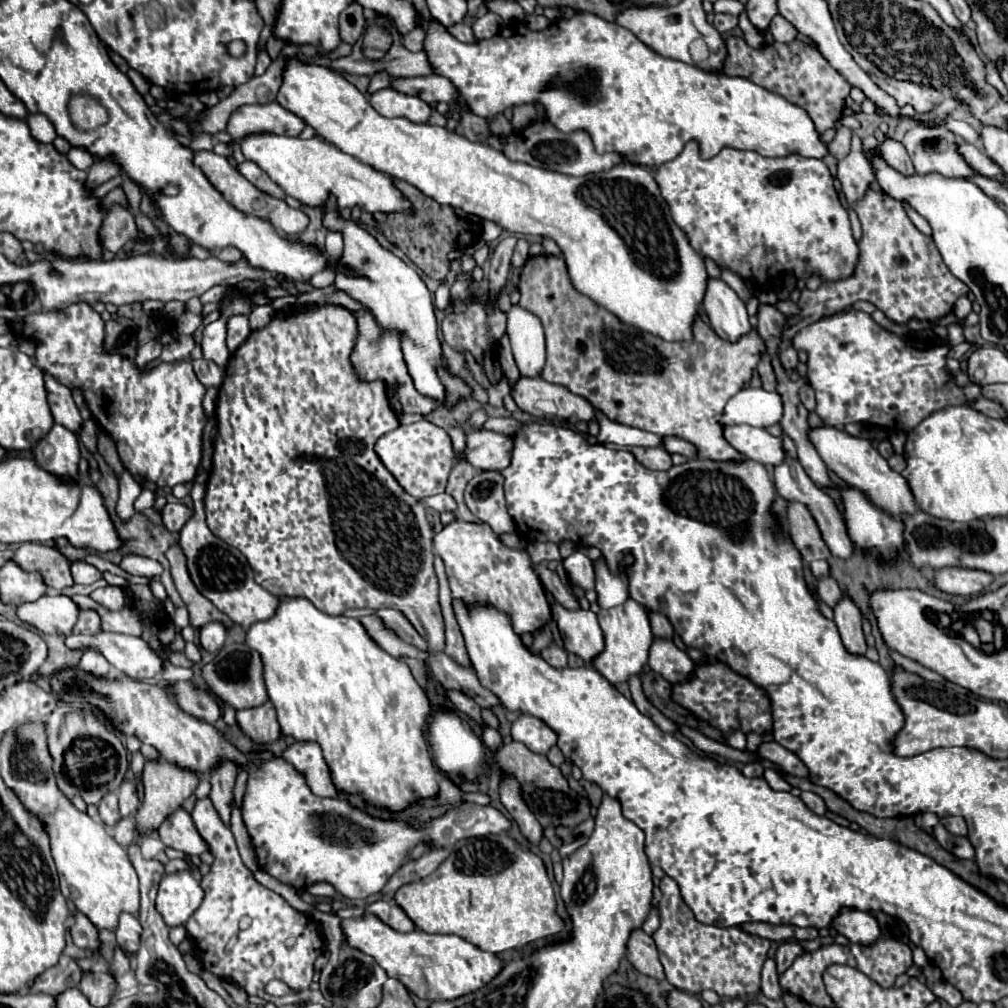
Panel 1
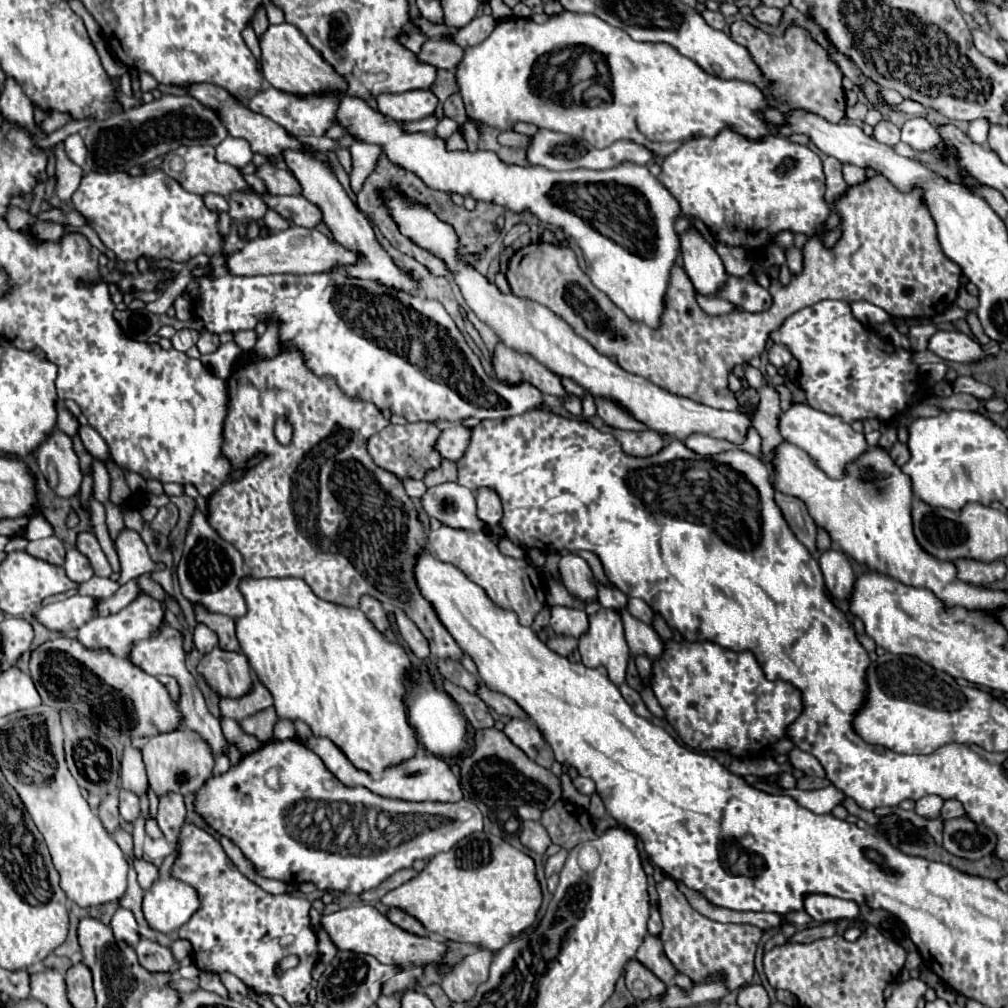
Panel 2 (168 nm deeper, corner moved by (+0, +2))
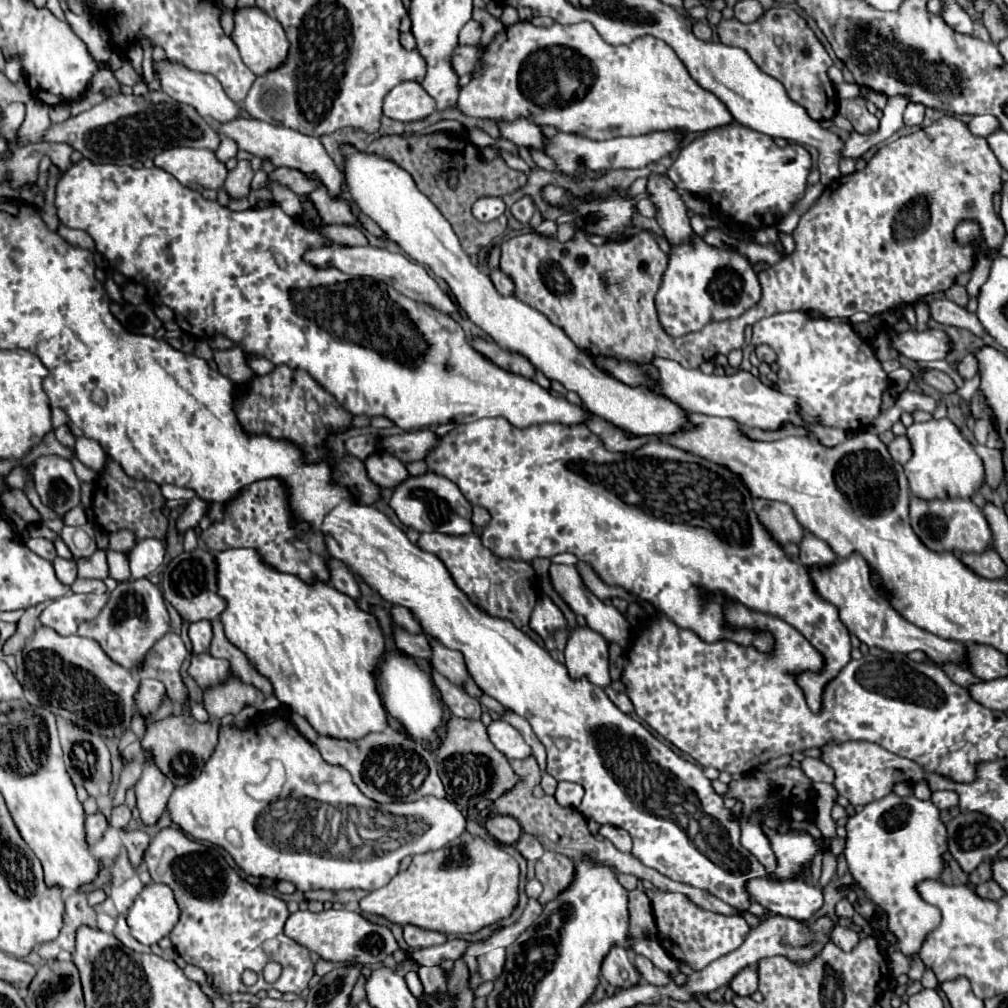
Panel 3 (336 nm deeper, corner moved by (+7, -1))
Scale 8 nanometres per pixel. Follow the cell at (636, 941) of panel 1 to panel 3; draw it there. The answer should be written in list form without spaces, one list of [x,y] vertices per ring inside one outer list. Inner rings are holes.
[[[636,956],[636,960],[634,960],[634,966],[638,968],[638,972],[640,972],[640,976],[646,980],[646,982],[650,982],[650,984],[654,984],[654,986],[664,986],[666,982],[670,982],[670,976],[666,974],[666,972],[662,972],[660,968],[656,968],[646,956]]]

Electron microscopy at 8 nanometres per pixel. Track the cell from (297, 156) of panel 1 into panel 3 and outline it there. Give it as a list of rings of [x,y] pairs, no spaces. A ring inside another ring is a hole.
[[[164,60],[160,64],[160,80],[162,80],[162,92],[170,94],[176,102],[192,106],[202,118],[212,118],[216,124],[226,124],[226,122],[232,122],[232,120],[242,116],[240,106],[224,94],[220,82],[210,74],[192,72],[192,70],[186,70],[184,66],[178,66],[178,64]]]

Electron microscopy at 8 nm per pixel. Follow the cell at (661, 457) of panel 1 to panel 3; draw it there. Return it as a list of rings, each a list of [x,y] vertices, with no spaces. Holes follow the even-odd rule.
[[[592,416],[586,426],[598,434],[606,446],[606,450],[614,452],[634,452],[648,442],[648,436],[628,436],[624,430],[618,430],[612,422],[606,422],[598,416]]]

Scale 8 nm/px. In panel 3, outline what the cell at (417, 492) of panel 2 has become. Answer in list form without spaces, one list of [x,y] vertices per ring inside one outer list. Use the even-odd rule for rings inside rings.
[[[382,452],[382,454],[372,454],[370,458],[364,460],[366,464],[366,472],[370,474],[370,478],[382,486],[382,488],[388,488],[388,490],[394,490],[396,486],[400,486],[402,482],[406,482],[410,478],[406,466],[390,456],[388,452]]]

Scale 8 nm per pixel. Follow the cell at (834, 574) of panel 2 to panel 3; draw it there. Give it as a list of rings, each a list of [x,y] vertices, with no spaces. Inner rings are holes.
[[[806,534],[800,542],[800,560],[804,566],[830,568],[836,564],[836,554],[820,538],[814,538],[814,534]]]

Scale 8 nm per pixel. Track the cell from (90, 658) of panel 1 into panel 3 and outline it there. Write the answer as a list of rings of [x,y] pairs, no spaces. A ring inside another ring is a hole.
[[[138,580],[130,584],[120,582],[118,588],[110,594],[108,604],[102,608],[98,618],[84,622],[78,628],[78,634],[96,640],[114,662],[132,670],[140,666],[150,646],[158,638],[162,638],[168,630],[170,630],[170,618],[158,586],[154,586],[150,580]]]

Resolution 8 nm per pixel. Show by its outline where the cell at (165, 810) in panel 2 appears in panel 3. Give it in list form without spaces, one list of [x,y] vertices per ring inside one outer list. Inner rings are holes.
[[[154,762],[144,764],[142,778],[136,784],[138,812],[146,826],[154,826],[160,816],[166,812],[168,798],[172,796],[172,782],[154,766]]]

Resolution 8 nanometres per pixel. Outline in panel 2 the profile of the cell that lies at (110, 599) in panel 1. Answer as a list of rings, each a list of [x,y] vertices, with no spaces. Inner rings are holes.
[[[91,577],[89,581],[79,585],[79,593],[81,595],[93,595],[97,599],[107,599],[111,597],[115,591],[119,589],[119,583],[113,579],[103,579],[103,577]]]

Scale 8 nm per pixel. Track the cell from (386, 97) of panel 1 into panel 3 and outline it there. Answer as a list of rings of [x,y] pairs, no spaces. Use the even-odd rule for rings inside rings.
[[[402,82],[384,98],[384,116],[398,122],[424,120],[436,110],[434,98],[418,82]]]

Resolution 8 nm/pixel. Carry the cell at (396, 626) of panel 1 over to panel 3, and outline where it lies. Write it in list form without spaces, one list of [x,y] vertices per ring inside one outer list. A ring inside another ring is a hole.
[[[396,626],[394,628],[394,638],[396,638],[396,646],[400,652],[404,652],[406,656],[412,658],[430,658],[430,646],[424,634],[410,634],[408,630]]]

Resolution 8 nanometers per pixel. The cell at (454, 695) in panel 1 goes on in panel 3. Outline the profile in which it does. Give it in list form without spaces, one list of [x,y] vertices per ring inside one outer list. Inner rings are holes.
[[[432,672],[432,680],[442,696],[442,702],[448,706],[452,716],[458,718],[468,718],[468,720],[478,720],[480,718],[480,702],[472,696],[466,694],[464,688],[452,684],[446,676],[440,672]]]

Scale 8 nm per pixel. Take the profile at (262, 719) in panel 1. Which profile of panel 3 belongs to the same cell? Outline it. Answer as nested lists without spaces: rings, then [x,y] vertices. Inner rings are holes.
[[[230,676],[228,682],[204,692],[204,708],[210,718],[222,718],[226,714],[238,714],[246,706],[258,708],[264,698],[266,696],[258,688],[244,684],[238,676]]]

